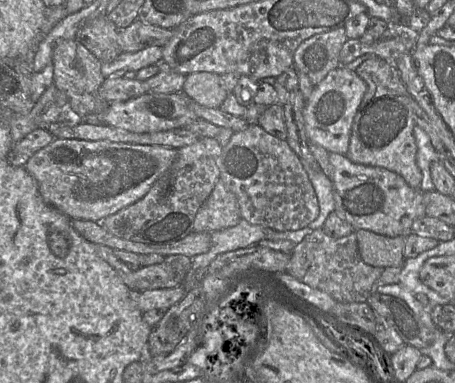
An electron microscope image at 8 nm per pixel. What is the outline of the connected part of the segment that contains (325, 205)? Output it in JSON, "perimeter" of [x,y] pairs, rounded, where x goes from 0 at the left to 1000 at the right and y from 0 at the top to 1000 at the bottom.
{"perimeter":[[[664,420],[664,431],[692,496],[701,535],[701,559],[697,569],[677,587],[681,598],[692,601],[708,595],[721,561],[736,551],[732,478],[730,470],[712,454],[705,439],[692,444],[670,420]]]}

